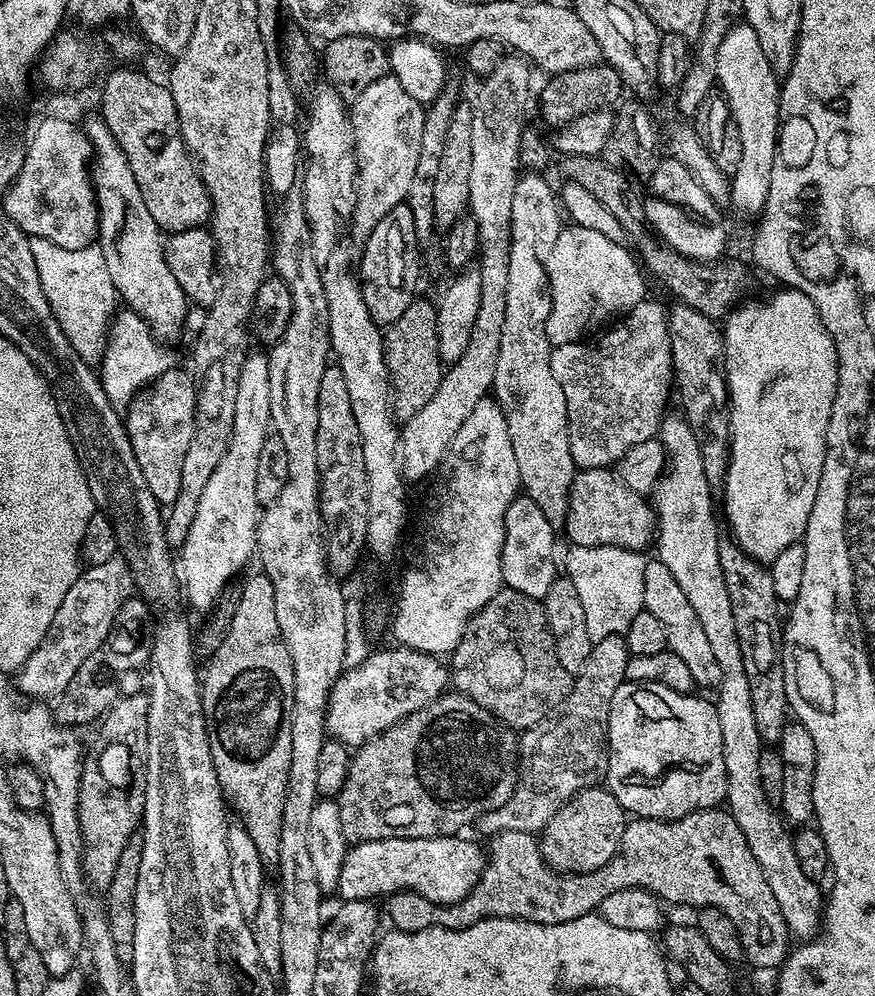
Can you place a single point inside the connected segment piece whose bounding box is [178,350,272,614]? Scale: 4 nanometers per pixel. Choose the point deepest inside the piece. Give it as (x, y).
(222, 538)

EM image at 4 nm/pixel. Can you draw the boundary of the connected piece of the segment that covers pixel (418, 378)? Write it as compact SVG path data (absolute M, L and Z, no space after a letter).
M423 298L412 301L402 313L398 322L387 325L384 332L384 361L388 364L388 375L392 378L394 393L394 415L403 422L414 418L438 390L440 379L444 377L440 351L438 350L437 305Z

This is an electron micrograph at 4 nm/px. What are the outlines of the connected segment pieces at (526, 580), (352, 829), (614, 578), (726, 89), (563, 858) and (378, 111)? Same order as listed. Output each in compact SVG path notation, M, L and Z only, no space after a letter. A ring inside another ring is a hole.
M523 494L517 495L516 500L510 502L510 510L506 510L504 515L502 578L505 585L530 598L543 601L544 595L550 590L558 575L556 536L557 529L553 528L546 514L542 514L538 502Z
M455 690L445 691L443 696L430 702L422 710L402 718L397 724L386 729L381 736L376 736L367 744L359 745L355 749L346 774L346 782L338 797L340 817L342 818L342 834L345 840L348 841L349 845L354 845L382 838L434 838L435 836L454 836L463 833L468 828L465 820L471 820L477 812L483 812L484 809L500 804L505 796L508 796L508 792L512 788L513 776L515 776L512 752L517 746L517 733L501 720L496 720L494 714L490 714L490 710L478 706L478 702L474 702L469 696L460 695Z
M613 544L572 546L569 549L568 557L565 560L563 557L562 568L578 590L582 614L586 614L586 630L590 630L593 641L627 632L630 622L634 622L634 614L645 611L644 591L648 565L645 553Z
M746 22L737 23L722 41L716 84L730 106L738 126L738 138L742 138L742 162L738 162L738 170L732 180L731 207L755 217L764 208L770 186L770 164L774 162L776 149L778 91L781 81L770 67L766 54L762 54L758 34L754 34Z
M607 787L583 789L565 802L539 831L540 853L544 861L561 874L573 876L593 872L614 858L622 842L625 823L624 807Z
M386 75L378 78L369 88L362 90L350 104L352 137L356 139L356 202L350 217L350 236L357 242L367 240L368 235L394 210L405 203L410 194L414 169L418 167L418 153L422 147L422 122L425 105L419 104L406 90L402 90L398 78Z

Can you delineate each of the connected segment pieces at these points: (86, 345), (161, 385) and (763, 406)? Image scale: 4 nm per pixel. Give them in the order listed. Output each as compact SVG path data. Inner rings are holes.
M32 236L29 240L42 292L46 295L55 320L80 357L89 362L99 361L104 355L108 331L118 308L116 287L107 271L106 258L100 246L93 244L82 250L66 250L46 238Z
M174 366L137 395L126 412L128 437L134 446L138 466L146 474L146 482L161 506L167 506L178 498L182 483L182 461L190 438L196 429L196 378L187 367Z
M797 288L779 291L768 301L741 303L728 313L722 324L730 418L728 478L722 495L733 522L749 524L754 539L772 540L777 536L784 544L794 544L806 530L818 494L818 482L822 478L826 458L826 421L830 418L838 386L838 354L814 302Z

